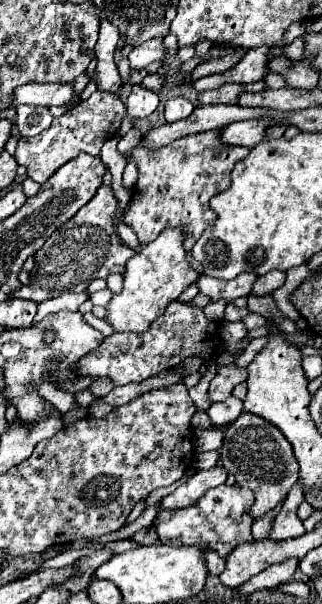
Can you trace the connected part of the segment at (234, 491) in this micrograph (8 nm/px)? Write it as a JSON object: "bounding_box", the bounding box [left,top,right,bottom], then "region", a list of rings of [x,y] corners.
{"bounding_box":[153,486,253,558],"region":[[[217,486],[205,492],[197,504],[191,504],[189,508],[179,508],[179,510],[159,510],[153,526],[157,530],[157,538],[161,544],[169,546],[197,546],[201,550],[215,550],[219,556],[227,558],[237,544],[253,542],[251,536],[251,522],[253,518],[249,516],[249,508],[253,506],[253,492],[249,488],[241,486]]]}

